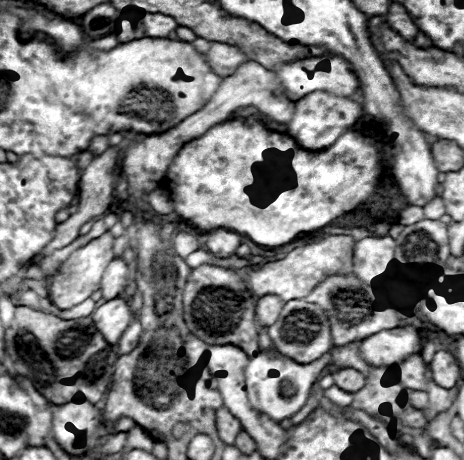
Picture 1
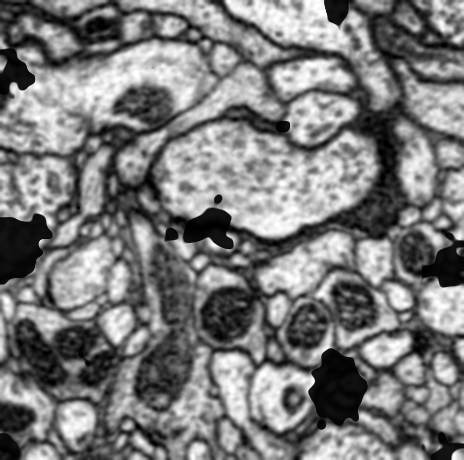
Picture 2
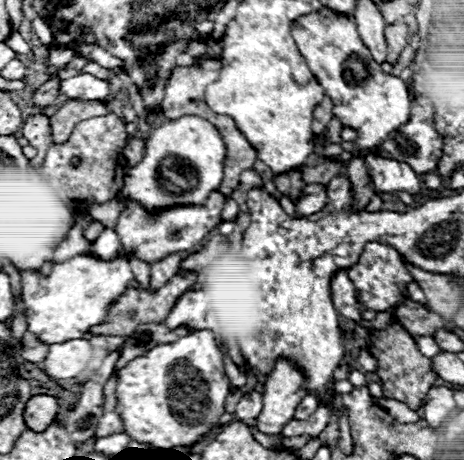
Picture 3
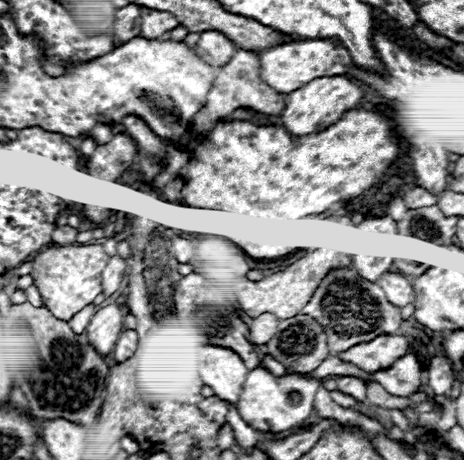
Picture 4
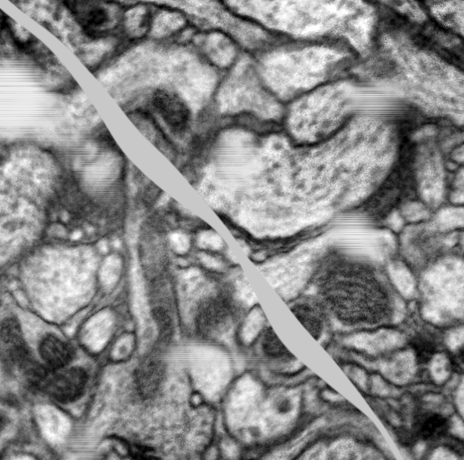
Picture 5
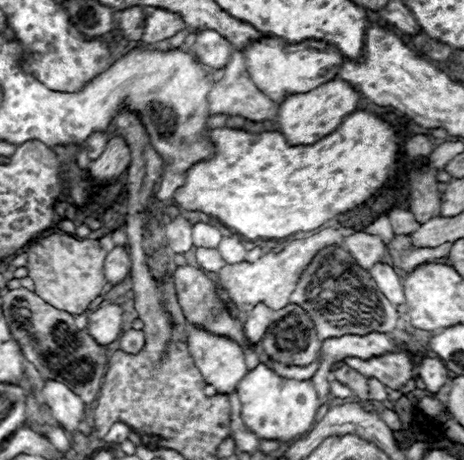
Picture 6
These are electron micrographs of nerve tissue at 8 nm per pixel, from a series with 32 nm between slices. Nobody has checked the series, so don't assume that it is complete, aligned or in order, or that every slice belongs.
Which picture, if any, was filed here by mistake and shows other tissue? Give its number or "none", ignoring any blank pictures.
3

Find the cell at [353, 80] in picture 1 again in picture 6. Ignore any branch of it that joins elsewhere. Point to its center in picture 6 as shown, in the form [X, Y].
[277, 67]

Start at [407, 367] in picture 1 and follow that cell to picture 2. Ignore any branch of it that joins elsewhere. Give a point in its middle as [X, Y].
[411, 371]

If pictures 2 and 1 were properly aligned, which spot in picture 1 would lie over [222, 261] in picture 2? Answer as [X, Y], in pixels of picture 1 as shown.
[216, 260]

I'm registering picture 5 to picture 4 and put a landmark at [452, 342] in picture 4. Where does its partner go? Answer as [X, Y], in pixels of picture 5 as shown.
[455, 338]

